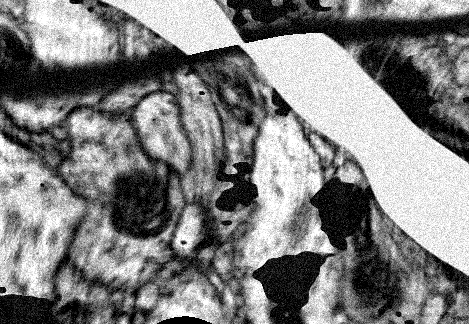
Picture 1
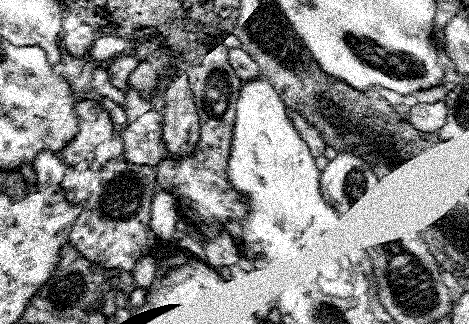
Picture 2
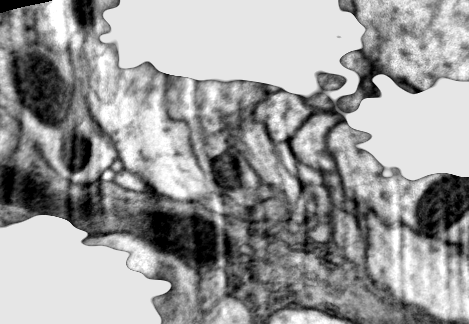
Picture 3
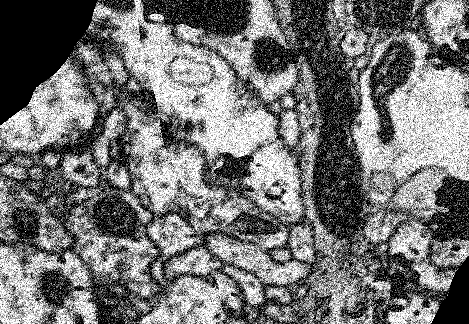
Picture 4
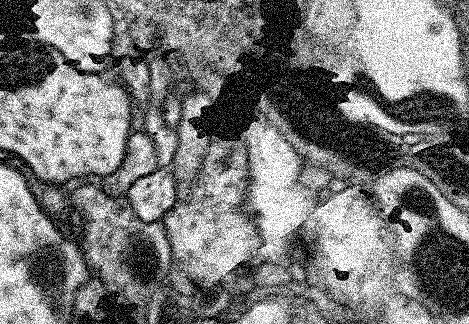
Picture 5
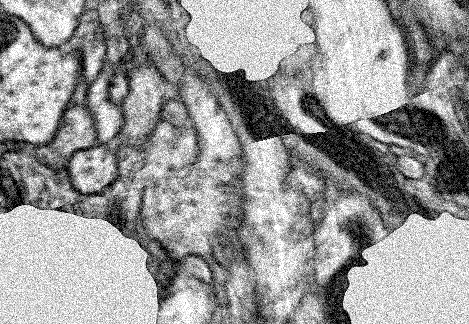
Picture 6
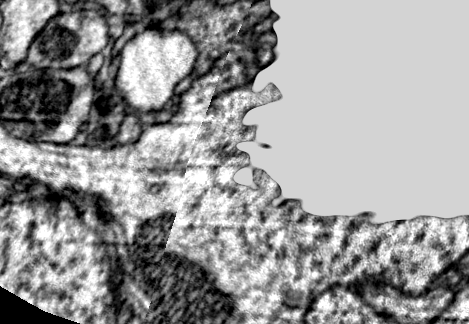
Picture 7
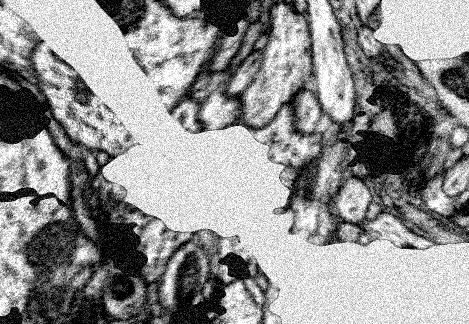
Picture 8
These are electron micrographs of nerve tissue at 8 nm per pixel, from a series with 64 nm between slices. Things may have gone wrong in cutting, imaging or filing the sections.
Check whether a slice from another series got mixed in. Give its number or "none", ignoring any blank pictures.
7

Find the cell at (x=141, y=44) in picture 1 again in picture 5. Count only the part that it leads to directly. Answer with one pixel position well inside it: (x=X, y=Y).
(x=135, y=71)

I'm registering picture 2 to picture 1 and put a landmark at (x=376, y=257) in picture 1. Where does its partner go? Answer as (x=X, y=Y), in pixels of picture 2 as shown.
(x=412, y=262)

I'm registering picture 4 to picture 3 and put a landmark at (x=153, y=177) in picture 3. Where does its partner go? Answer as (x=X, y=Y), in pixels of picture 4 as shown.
(x=280, y=151)

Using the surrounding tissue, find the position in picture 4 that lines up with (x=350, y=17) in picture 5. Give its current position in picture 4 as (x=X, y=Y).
(x=429, y=173)

